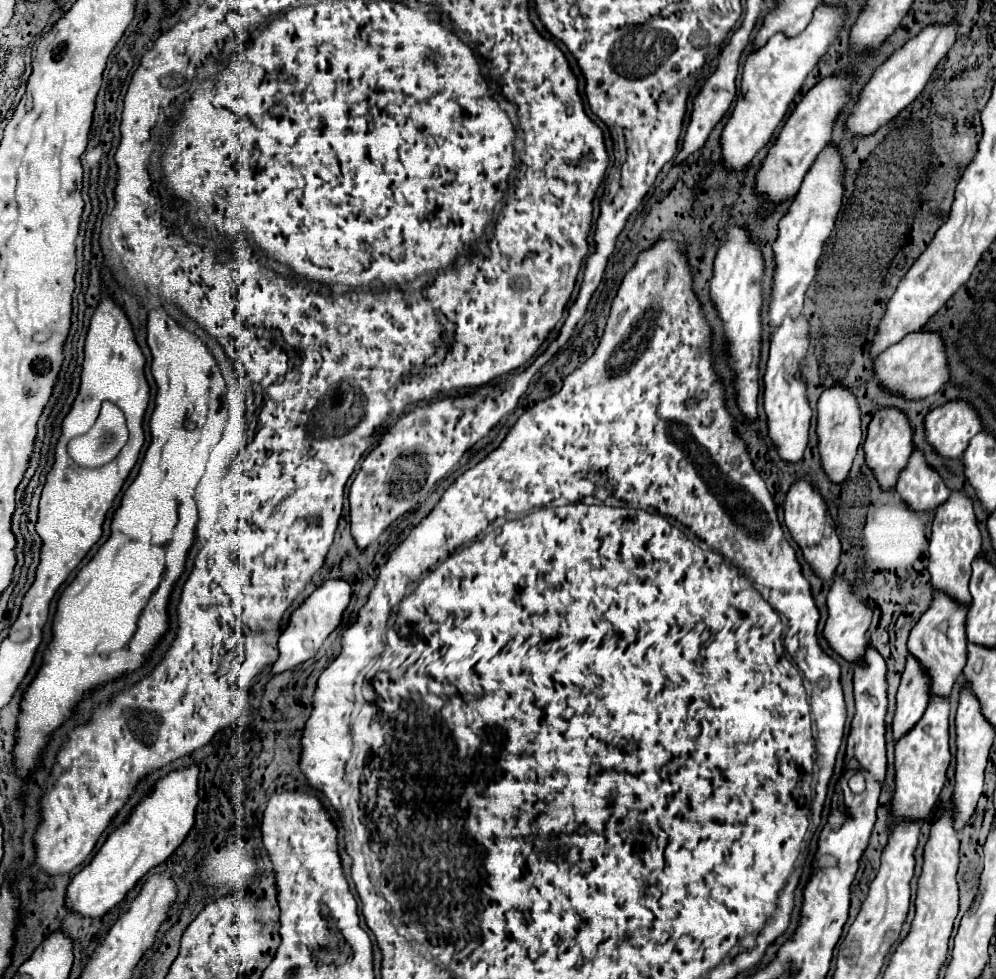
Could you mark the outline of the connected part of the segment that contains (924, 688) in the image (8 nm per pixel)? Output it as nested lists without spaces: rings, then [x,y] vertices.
[[[908,656],[906,670],[902,672],[902,682],[896,694],[896,712],[892,720],[892,736],[898,742],[906,732],[914,728],[914,724],[922,718],[924,708],[928,706],[930,684],[918,660]]]

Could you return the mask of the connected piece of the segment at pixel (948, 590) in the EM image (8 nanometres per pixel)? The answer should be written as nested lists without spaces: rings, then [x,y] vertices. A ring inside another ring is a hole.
[[[952,492],[946,504],[936,510],[936,518],[932,524],[932,538],[930,538],[930,564],[928,572],[932,576],[932,588],[944,592],[952,600],[960,604],[970,602],[968,580],[970,580],[970,564],[980,552],[980,530],[976,524],[976,516],[972,510],[972,500],[964,492]]]

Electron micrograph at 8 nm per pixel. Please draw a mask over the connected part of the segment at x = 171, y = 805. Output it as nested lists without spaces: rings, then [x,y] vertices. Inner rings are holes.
[[[190,766],[178,772],[170,772],[156,782],[152,794],[148,794],[132,812],[126,824],[118,826],[88,866],[84,866],[70,882],[66,894],[66,906],[88,918],[104,916],[134,888],[134,884],[152,868],[164,864],[174,850],[184,842],[194,826],[194,812],[198,804],[198,768]]]

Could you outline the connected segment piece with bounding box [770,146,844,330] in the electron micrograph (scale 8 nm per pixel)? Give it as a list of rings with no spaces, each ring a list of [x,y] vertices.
[[[828,146],[820,152],[812,168],[808,170],[800,192],[790,204],[788,214],[780,220],[778,238],[772,244],[774,250],[774,282],[770,294],[770,328],[776,330],[786,316],[796,318],[802,314],[804,292],[816,276],[816,264],[822,254],[824,240],[830,236],[842,196],[844,196],[844,164],[834,146]]]

